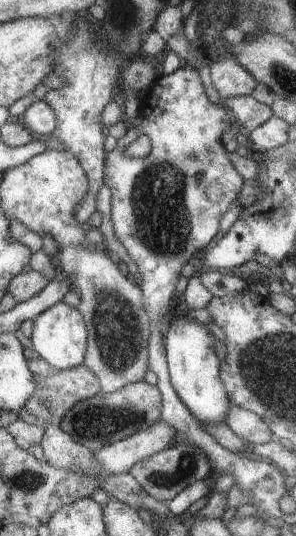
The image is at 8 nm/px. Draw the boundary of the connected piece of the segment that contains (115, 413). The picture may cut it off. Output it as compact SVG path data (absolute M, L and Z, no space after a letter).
M145 381L127 384L111 394L100 393L73 404L60 422L60 428L82 446L96 452L98 448L114 444L141 430L147 430L161 417L161 394L156 386Z

